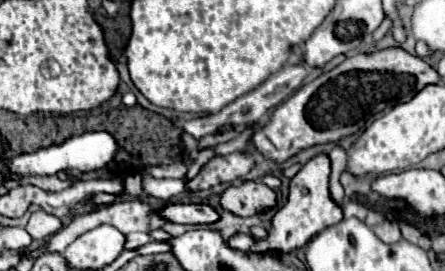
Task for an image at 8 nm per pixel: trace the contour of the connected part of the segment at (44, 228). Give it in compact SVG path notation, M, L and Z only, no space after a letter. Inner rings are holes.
M36 210L32 212L28 224L26 224L26 232L34 238L34 240L44 240L50 234L58 232L62 228L62 220L56 216L46 214L44 210Z

